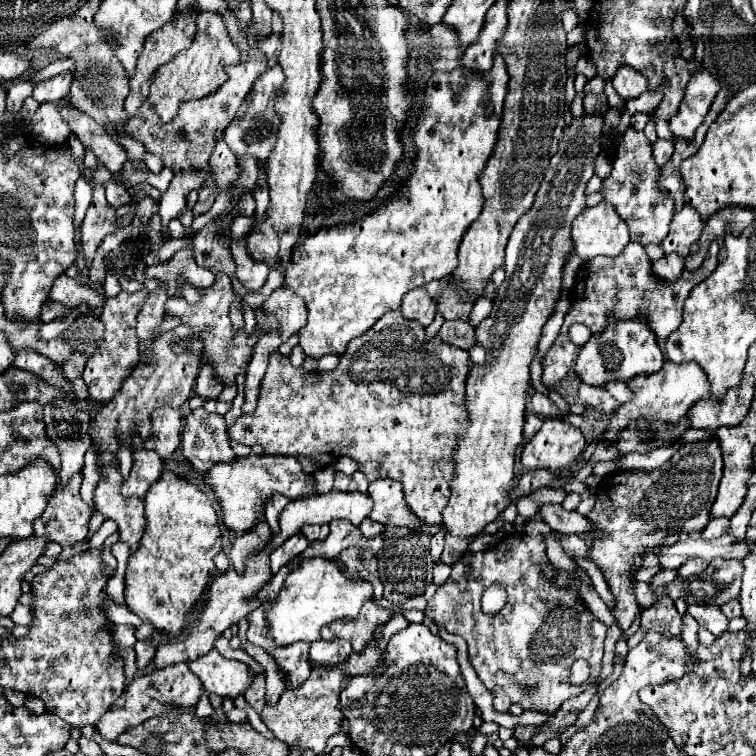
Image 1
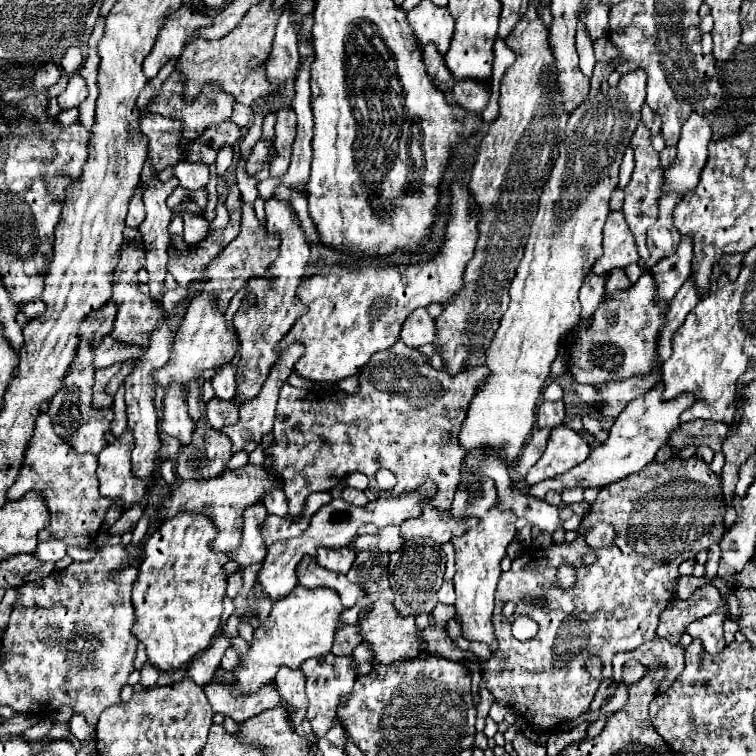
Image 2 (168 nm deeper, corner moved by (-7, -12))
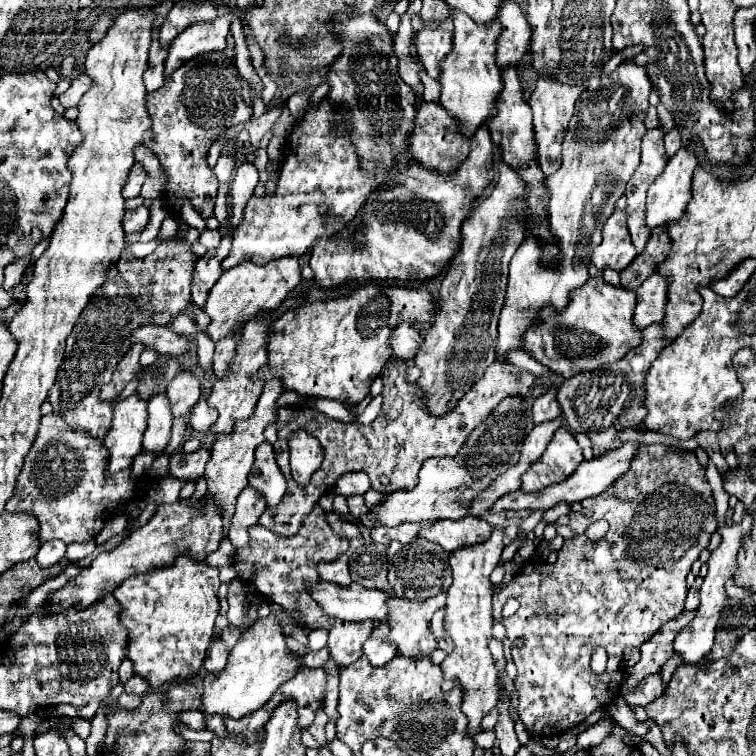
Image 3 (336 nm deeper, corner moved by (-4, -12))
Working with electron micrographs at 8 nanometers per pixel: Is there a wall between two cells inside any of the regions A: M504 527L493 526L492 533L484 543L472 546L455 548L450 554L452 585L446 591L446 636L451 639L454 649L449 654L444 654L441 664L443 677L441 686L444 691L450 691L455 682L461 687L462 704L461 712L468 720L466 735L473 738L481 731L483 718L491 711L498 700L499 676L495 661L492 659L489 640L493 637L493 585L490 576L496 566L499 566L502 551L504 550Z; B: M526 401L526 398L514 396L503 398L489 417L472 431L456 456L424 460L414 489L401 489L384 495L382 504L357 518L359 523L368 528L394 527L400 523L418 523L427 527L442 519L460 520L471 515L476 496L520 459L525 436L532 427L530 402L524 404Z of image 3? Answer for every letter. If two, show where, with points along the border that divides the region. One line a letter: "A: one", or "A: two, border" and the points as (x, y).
A: one
B: one

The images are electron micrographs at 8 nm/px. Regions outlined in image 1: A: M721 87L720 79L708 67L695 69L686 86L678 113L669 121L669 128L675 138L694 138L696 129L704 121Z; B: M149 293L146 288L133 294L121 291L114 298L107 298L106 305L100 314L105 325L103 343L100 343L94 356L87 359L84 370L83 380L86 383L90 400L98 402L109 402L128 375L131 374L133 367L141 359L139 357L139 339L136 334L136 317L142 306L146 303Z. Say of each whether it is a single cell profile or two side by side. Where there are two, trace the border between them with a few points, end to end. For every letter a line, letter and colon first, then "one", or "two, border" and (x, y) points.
A: one
B: one

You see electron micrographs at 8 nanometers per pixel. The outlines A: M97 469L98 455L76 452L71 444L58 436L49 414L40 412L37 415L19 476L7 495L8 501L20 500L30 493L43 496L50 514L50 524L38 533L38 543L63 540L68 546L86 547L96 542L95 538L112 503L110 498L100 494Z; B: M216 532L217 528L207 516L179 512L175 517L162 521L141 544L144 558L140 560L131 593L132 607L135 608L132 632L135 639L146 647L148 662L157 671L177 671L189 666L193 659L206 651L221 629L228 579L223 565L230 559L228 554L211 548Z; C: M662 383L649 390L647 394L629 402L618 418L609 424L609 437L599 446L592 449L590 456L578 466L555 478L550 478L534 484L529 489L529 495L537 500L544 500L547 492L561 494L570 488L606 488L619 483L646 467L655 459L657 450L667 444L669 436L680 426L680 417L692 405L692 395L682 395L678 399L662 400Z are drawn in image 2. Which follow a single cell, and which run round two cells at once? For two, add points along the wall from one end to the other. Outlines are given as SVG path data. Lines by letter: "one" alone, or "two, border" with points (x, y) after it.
A: one
B: one
C: one

